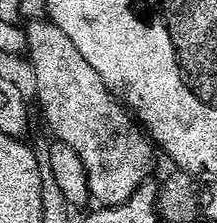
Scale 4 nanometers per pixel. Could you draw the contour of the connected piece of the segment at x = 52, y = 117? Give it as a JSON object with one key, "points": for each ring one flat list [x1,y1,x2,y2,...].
{"points":[[35,18,25,23,26,48,30,54,30,70,34,73,34,90,38,93,38,106,50,125,51,135,68,144,80,156,87,173,87,186,90,198,98,206,115,206,130,199,132,192,140,188,151,177,154,170,156,147,150,141,145,129,132,117,131,111,119,99,111,94,110,89,100,80,100,72,80,56,76,44,60,32,58,25,46,18]]}

